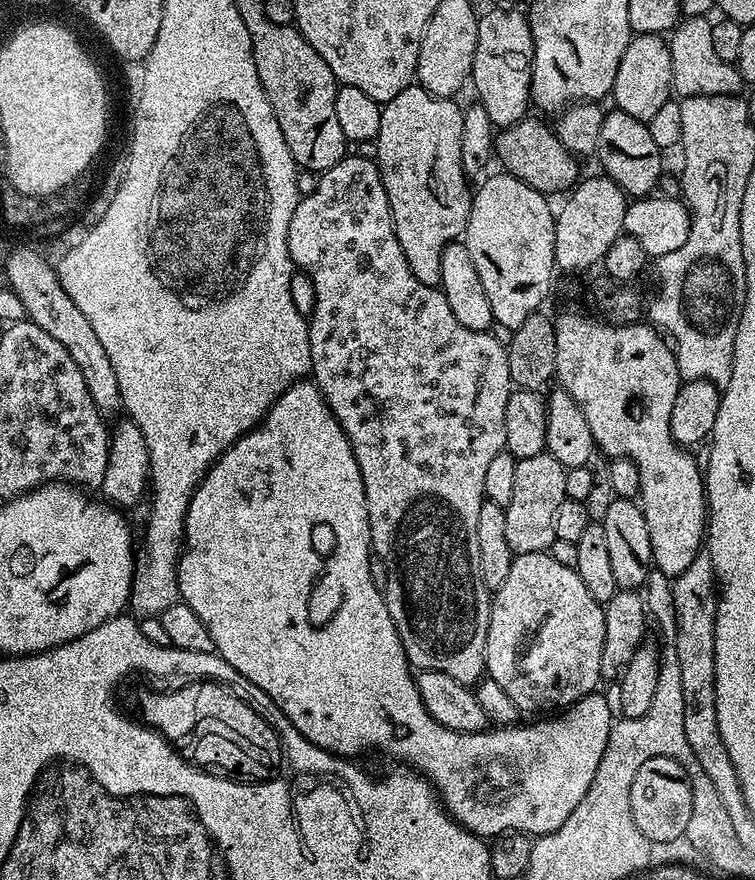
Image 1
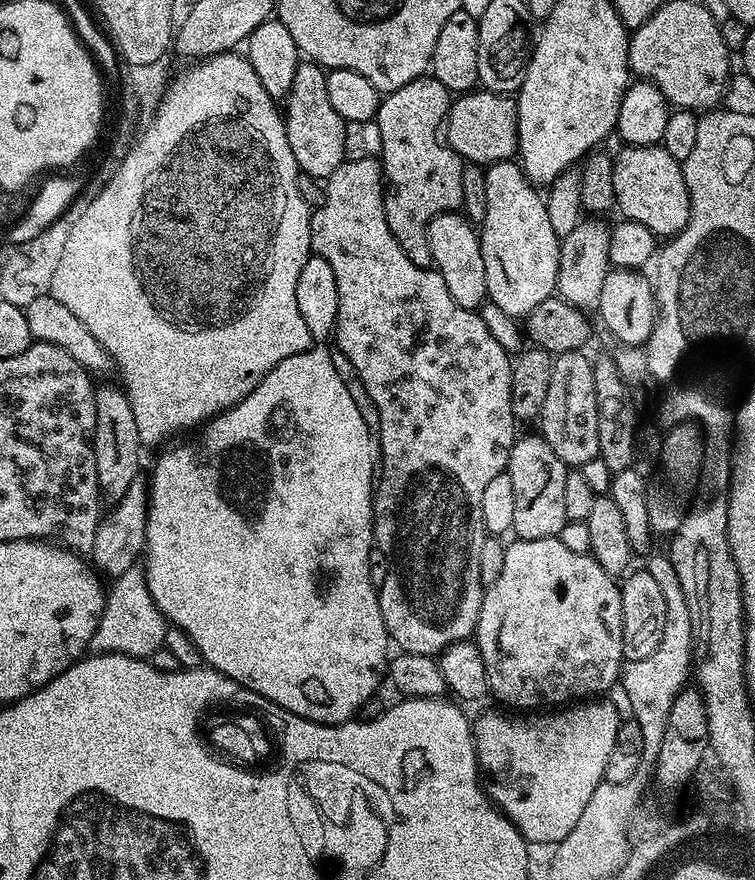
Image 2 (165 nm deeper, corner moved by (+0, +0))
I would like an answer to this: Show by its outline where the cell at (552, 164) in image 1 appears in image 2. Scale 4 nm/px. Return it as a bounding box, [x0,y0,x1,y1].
[442,90,518,166]

